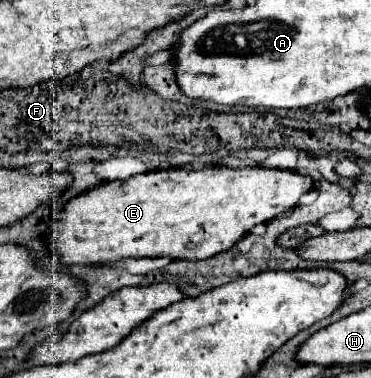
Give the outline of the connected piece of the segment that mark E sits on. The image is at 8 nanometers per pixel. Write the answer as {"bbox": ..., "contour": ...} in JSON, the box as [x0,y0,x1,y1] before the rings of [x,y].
{"bbox":[52,166,314,264],"contour":[[[210,166],[202,170],[168,168],[132,176],[128,180],[102,182],[100,186],[72,198],[52,226],[52,248],[62,264],[106,264],[122,258],[158,258],[202,260],[230,250],[244,238],[250,228],[292,210],[300,196],[310,192],[314,182],[296,170],[264,168],[264,166]]]}

